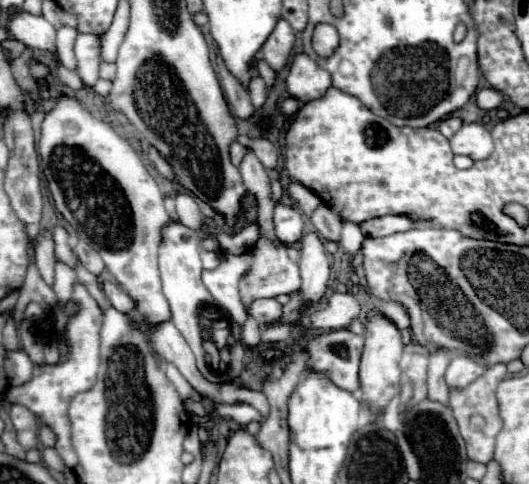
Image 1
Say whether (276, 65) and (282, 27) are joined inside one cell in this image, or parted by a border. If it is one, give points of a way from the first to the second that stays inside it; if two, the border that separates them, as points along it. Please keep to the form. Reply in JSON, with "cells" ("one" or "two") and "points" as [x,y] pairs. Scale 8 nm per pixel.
{"cells":"one","points":[[282,47]]}

